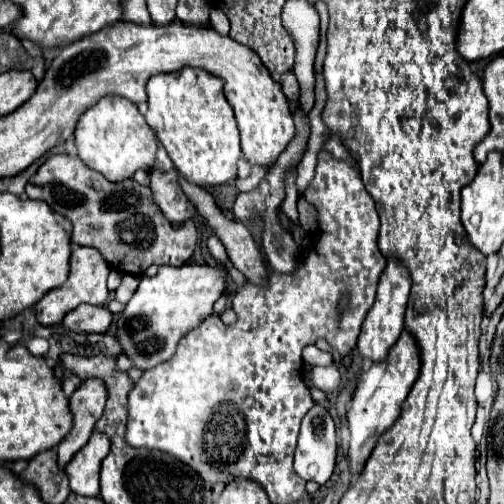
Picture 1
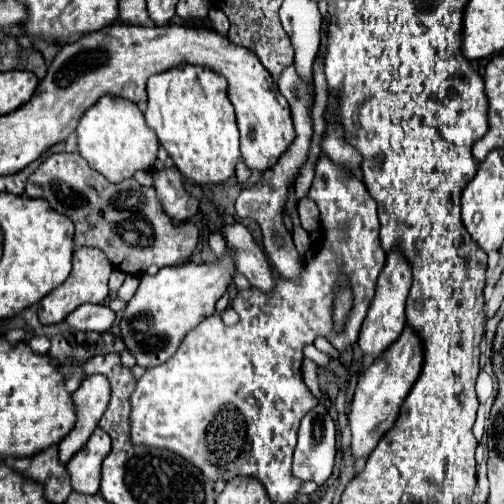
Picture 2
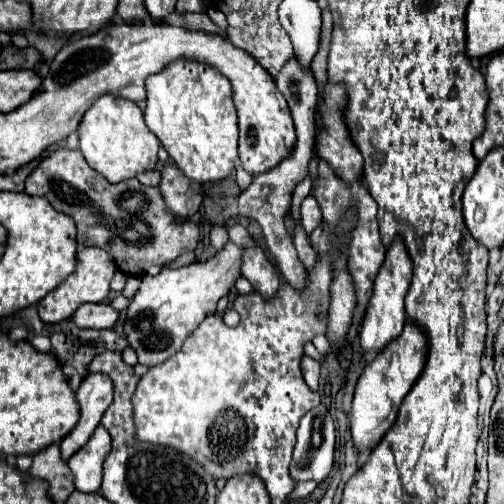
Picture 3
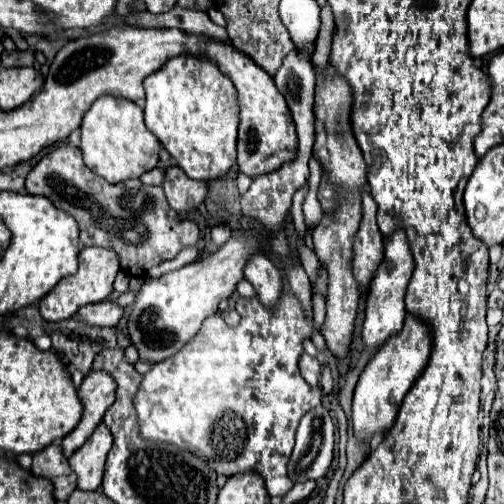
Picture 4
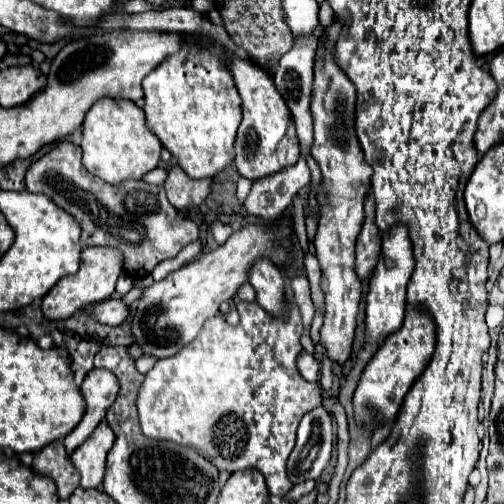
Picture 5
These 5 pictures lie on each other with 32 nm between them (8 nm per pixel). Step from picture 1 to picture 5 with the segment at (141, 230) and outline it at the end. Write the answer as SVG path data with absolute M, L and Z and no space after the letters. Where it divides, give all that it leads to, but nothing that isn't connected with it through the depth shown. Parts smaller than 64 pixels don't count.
M64 140L54 150L44 154L38 162L30 166L26 172L26 188L34 194L46 194L58 208L66 210L76 218L76 222L82 228L82 244L84 246L110 246L118 248L124 256L124 272L132 278L144 278L150 274L150 270L160 264L162 260L174 258L186 244L198 240L198 224L184 214L176 214L176 208L168 204L168 198L164 196L162 186L152 186L142 180L126 180L122 184L108 184L100 180L94 174L88 174L88 170L82 164L82 150L80 146L74 146L72 142Z

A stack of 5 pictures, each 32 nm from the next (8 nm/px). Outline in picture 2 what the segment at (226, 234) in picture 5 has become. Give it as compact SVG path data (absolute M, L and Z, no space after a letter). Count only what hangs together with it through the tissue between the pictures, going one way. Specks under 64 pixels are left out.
M212 232L210 238L208 238L208 244L210 244L212 252L216 254L216 258L224 256L224 252L226 252L226 242L224 242L224 238L220 236L220 232Z

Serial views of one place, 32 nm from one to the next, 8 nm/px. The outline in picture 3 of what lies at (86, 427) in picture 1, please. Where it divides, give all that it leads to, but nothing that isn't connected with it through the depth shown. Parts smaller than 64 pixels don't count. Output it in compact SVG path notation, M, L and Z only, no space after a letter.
M88 374L80 388L76 390L76 402L80 406L80 420L74 426L74 430L60 442L60 454L62 460L68 460L74 452L78 452L96 426L100 424L102 414L112 402L112 382L104 374Z

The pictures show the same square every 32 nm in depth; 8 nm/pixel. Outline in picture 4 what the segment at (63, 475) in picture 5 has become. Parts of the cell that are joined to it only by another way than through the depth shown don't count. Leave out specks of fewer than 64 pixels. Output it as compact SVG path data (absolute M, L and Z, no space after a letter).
M54 442L48 448L36 452L30 472L54 484L52 492L56 500L68 500L76 488L76 474L68 466L68 460L62 456L60 442Z

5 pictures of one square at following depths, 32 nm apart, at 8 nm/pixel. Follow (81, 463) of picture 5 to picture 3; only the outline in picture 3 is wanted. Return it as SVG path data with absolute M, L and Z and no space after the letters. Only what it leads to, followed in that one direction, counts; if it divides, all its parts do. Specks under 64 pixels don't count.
M98 426L92 438L80 448L70 460L68 466L74 476L74 488L86 494L98 492L102 482L102 462L110 452L110 434Z

